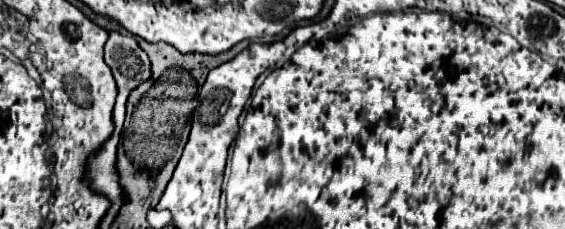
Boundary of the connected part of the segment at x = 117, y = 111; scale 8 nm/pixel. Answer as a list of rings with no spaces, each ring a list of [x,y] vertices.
[[[119,32],[109,34],[109,40],[105,44],[105,62],[109,64],[119,88],[119,96],[113,108],[113,120],[115,120],[113,136],[121,136],[127,98],[131,90],[151,80],[151,62],[149,56],[139,48],[135,38],[123,36]]]

